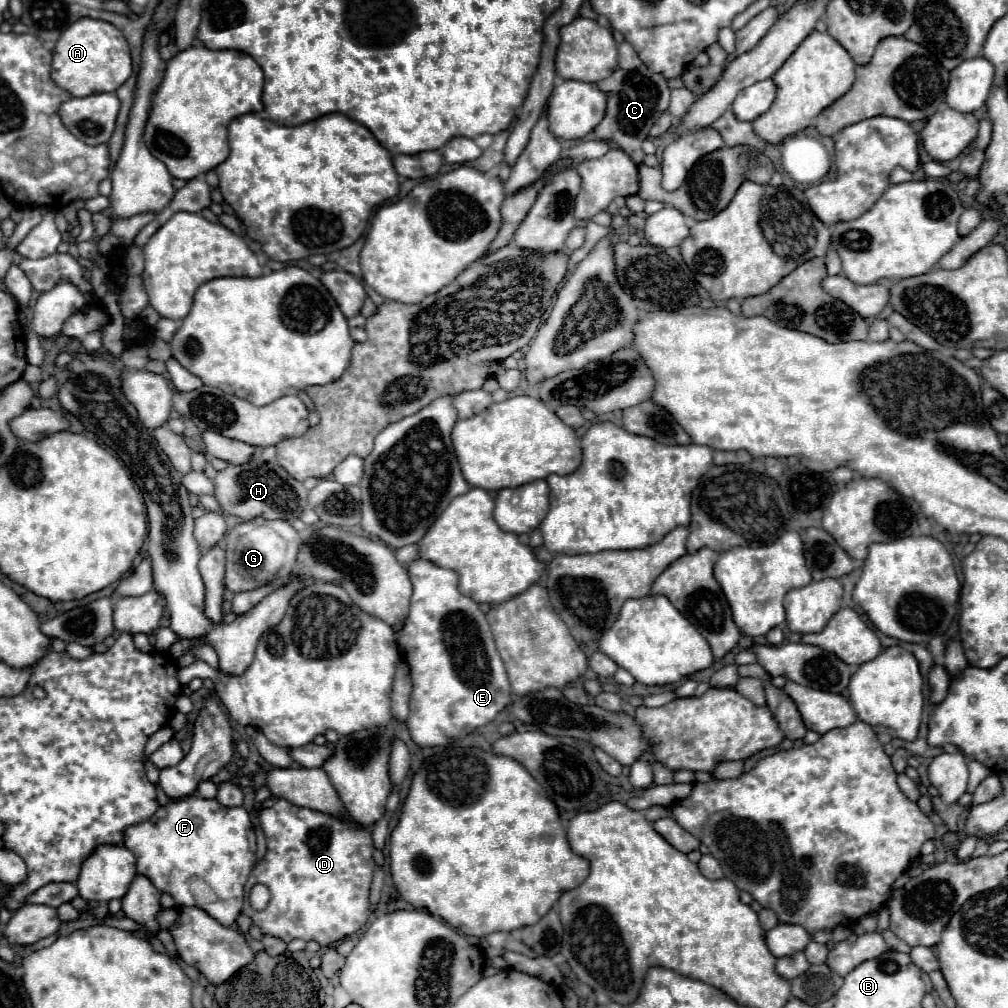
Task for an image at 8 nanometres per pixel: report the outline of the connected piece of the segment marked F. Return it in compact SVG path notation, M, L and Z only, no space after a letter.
M185 796L185 798L169 800L165 806L159 806L157 812L155 812L149 820L145 820L145 822L141 822L141 824L135 824L135 826L129 826L129 828L125 830L125 846L127 846L127 848L135 854L135 858L137 858L137 874L147 876L159 892L171 894L171 896L175 898L177 906L197 906L197 908L205 910L211 918L215 918L217 922L221 922L223 926L231 926L231 924L237 920L237 916L239 916L239 912L241 912L241 906L243 906L243 896L245 896L245 890L243 890L243 888L245 888L247 876L249 876L249 872L251 872L251 868L253 868L253 864L255 864L255 848L257 848L257 844L255 844L255 832L253 832L253 826L251 826L251 818L249 818L249 812L247 812L243 806L225 808L225 806L221 806L217 800L205 800L205 798L199 798L199 796L197 796L197 798L195 798L195 796Z

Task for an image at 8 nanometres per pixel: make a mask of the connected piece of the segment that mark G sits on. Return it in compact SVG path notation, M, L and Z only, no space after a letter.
M253 518L249 522L243 522L235 528L231 528L227 532L225 586L231 592L245 592L245 590L255 590L257 586L275 580L281 566L285 566L285 568L295 566L299 546L301 546L301 538L299 538L297 530L285 520Z

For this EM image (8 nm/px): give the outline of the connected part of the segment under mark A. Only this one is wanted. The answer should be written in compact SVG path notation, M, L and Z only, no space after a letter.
M81 18L67 30L63 30L61 38L53 50L51 78L67 90L71 96L89 96L95 92L115 92L129 76L133 74L131 54L127 40L121 30L113 24L93 18Z

